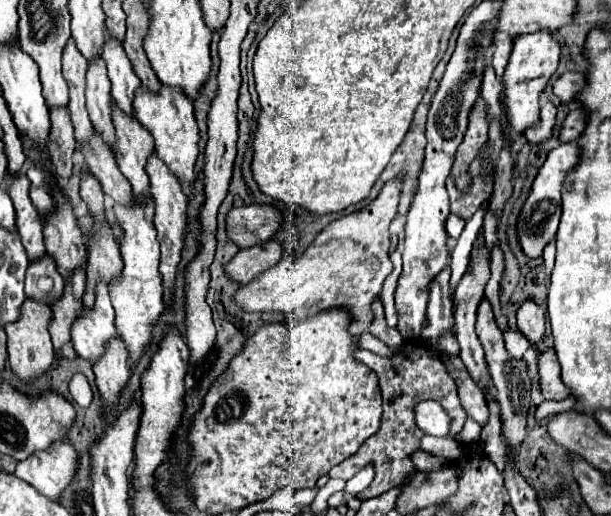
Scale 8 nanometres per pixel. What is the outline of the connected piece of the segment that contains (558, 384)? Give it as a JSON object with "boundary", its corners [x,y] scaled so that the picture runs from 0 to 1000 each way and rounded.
{"boundary":[[[894,676],[881,700],[881,723],[884,723],[884,750],[890,773],[920,777],[933,766],[930,750],[917,734],[917,707],[910,700],[907,676]]]}

